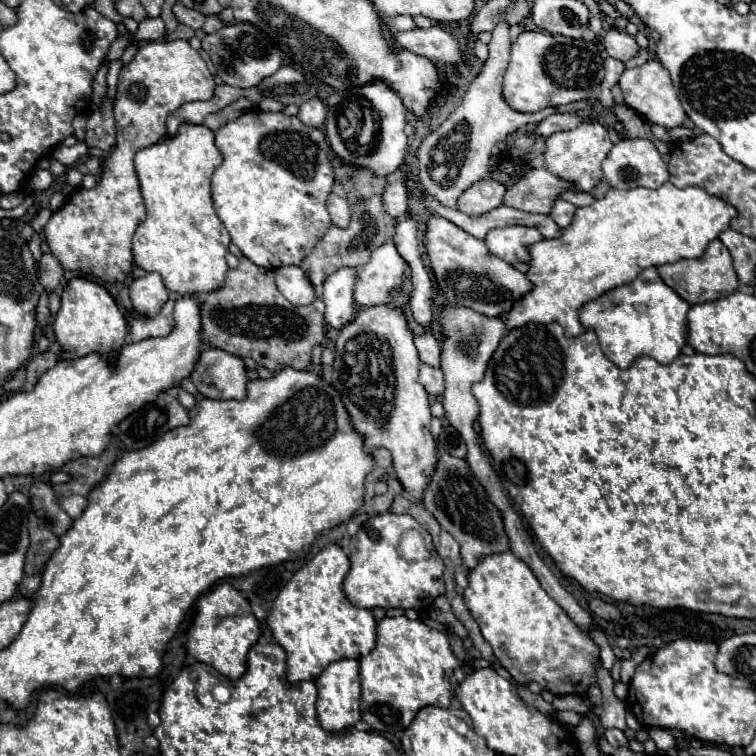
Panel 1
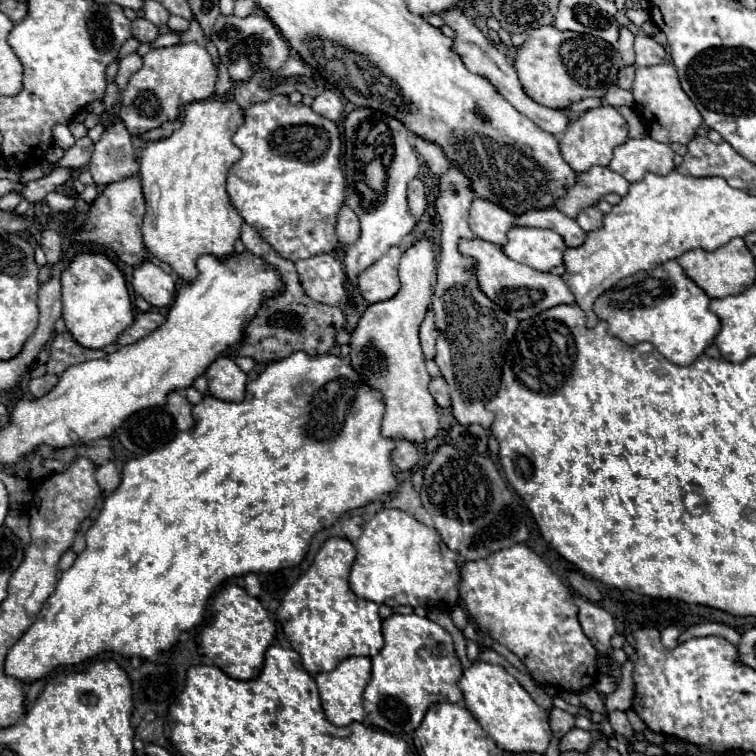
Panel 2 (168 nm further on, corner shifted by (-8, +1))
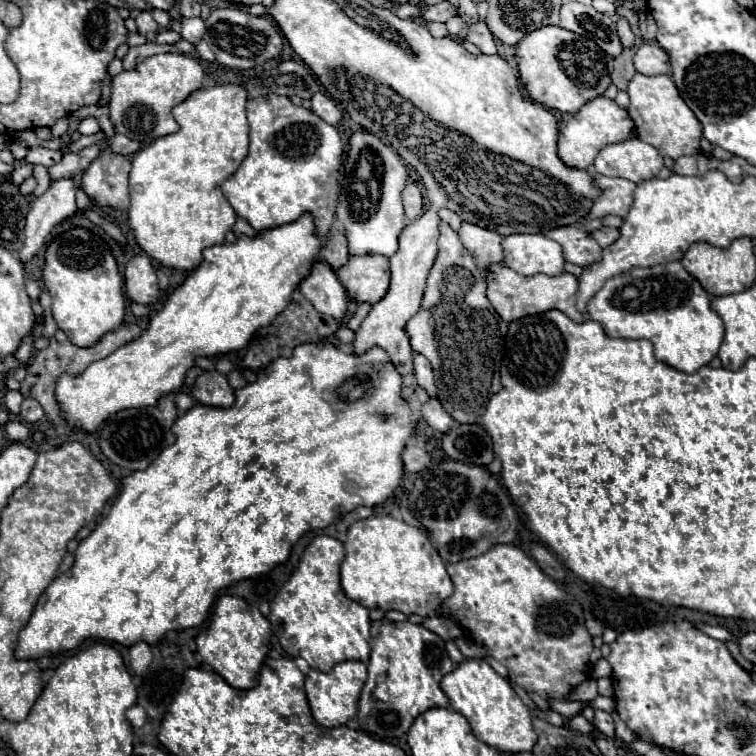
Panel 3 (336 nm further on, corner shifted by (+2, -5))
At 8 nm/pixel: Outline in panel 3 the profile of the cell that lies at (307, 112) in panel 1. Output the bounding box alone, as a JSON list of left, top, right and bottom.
[312,93,342,125]

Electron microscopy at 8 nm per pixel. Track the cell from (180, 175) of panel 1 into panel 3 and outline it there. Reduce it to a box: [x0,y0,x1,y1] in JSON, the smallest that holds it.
[128,83,248,271]

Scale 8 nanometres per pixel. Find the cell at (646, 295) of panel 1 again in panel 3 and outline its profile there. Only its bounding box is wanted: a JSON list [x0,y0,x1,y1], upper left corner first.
[586,261,724,373]

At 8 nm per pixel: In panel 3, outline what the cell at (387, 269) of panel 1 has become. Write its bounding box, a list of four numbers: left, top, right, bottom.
[338,255,390,303]

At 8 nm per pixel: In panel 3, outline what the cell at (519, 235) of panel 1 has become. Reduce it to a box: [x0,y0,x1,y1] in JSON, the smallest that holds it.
[502,235,562,275]

